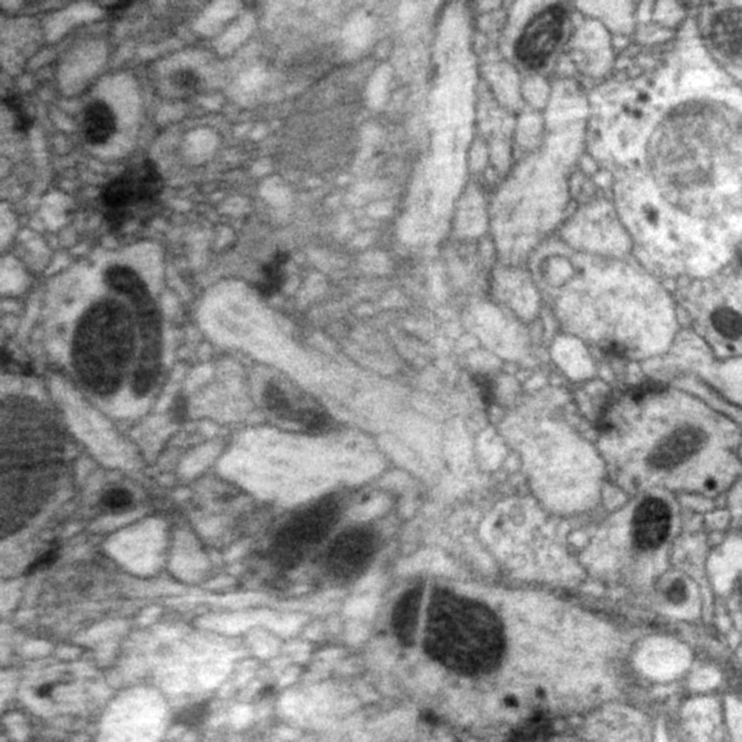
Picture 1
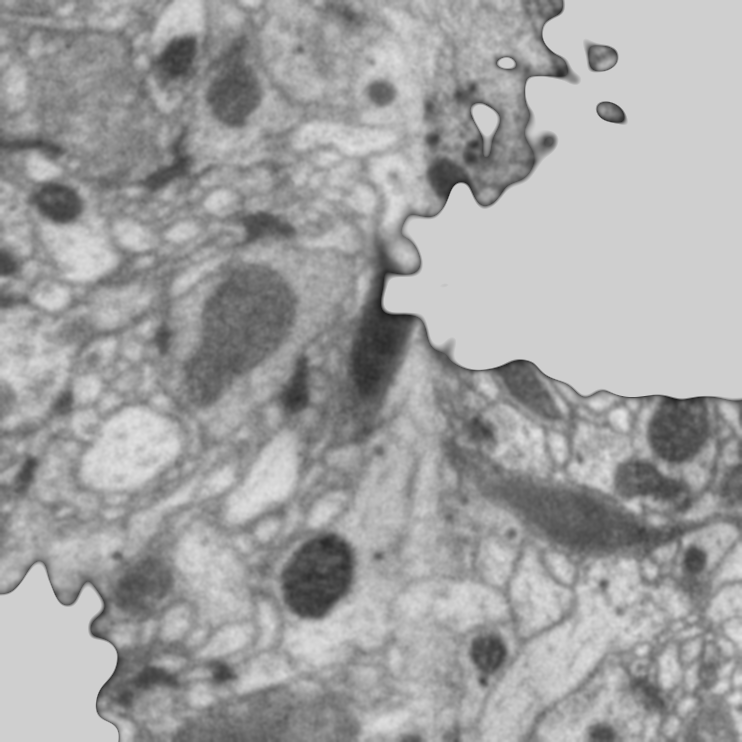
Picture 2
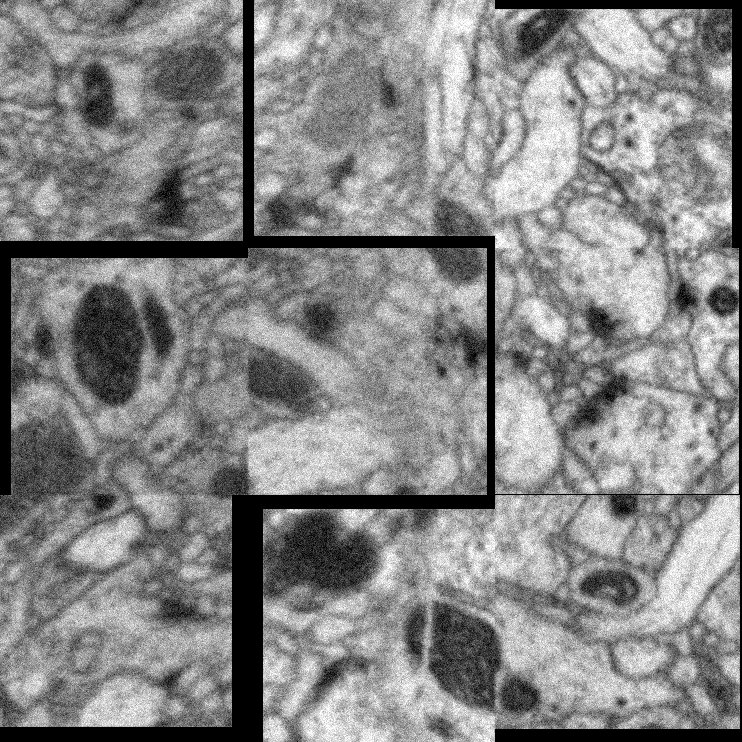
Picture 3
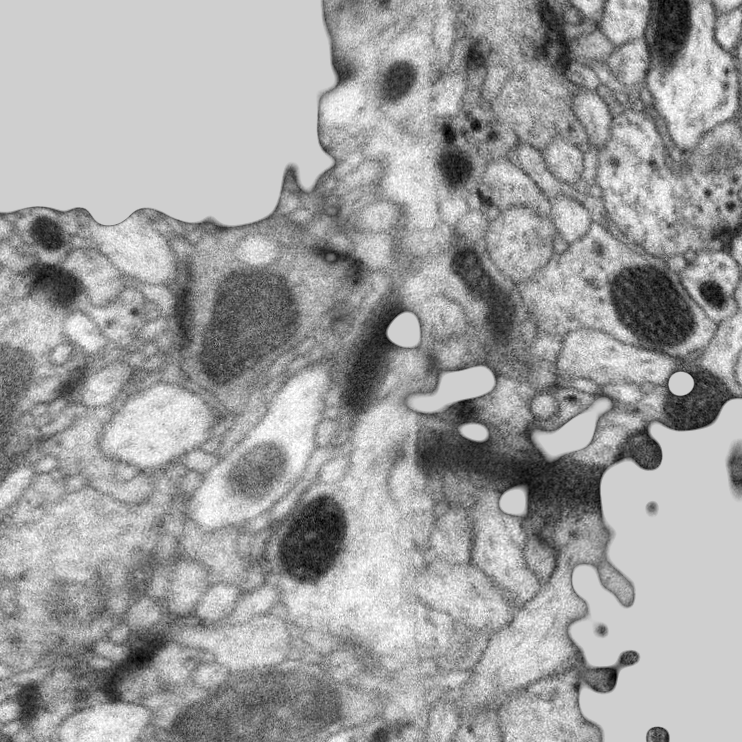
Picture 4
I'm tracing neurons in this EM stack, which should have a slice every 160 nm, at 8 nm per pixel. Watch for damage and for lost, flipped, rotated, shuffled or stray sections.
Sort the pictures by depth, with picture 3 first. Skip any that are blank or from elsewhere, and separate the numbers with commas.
3, 1, 4, 2

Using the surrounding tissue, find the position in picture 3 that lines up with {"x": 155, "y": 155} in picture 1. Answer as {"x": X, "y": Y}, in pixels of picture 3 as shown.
{"x": 158, "y": 152}

